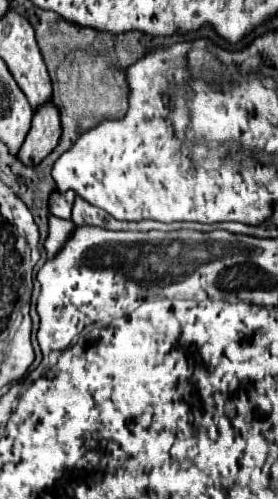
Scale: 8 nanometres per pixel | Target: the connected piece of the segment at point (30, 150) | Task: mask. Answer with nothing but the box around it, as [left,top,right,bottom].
[18,101,60,165]

